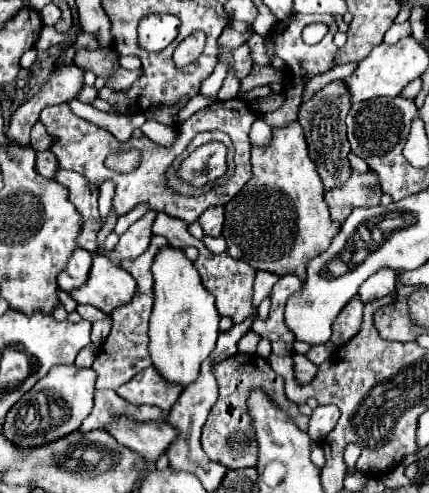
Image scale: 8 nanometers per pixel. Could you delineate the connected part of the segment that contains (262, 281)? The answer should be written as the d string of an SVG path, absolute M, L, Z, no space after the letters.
M257 272L257 278L255 278L255 298L253 298L253 304L259 306L259 302L271 294L271 288L273 284L279 280L277 274L271 274L271 272Z

